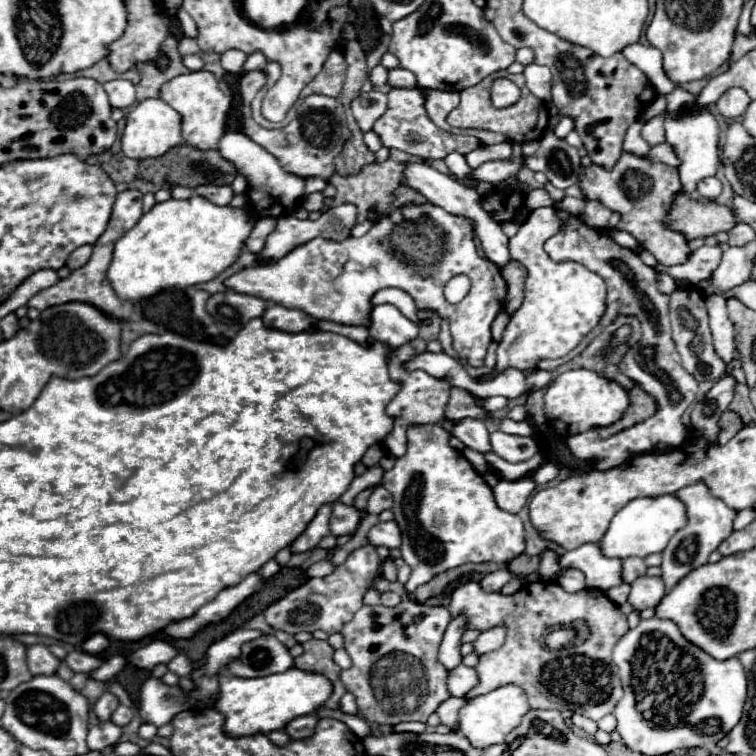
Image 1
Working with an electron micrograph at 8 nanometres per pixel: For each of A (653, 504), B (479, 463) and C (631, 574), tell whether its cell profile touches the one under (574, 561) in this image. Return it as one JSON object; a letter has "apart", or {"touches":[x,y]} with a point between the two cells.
{"A":{"touches":[606,555]},"B":"apart","C":{"touches":[621,571]}}

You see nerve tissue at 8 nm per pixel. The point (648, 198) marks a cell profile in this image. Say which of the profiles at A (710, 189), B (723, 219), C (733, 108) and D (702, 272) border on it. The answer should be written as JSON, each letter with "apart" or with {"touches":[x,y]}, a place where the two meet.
{"A":"apart","B":{"touches":[667,226]},"C":"apart","D":{"touches":[675,264]}}

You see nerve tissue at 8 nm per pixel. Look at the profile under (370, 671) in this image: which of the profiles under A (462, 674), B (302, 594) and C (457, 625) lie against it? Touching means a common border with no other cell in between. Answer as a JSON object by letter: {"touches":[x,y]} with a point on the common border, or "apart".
{"A":{"touches":[447,684]},"B":{"touches":[352,618]},"C":{"touches":[439,646]}}

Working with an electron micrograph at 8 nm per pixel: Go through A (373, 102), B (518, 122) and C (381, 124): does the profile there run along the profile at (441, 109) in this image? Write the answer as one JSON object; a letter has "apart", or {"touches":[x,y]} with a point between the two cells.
{"A":"apart","B":{"touches":[449,113]},"C":{"touches":[431,119]}}

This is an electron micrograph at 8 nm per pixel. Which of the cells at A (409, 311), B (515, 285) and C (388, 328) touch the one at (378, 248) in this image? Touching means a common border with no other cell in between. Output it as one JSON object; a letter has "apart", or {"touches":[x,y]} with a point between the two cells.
{"A":{"touches":[399,289]},"B":{"touches":[507,288]},"C":{"touches":[369,317]}}

